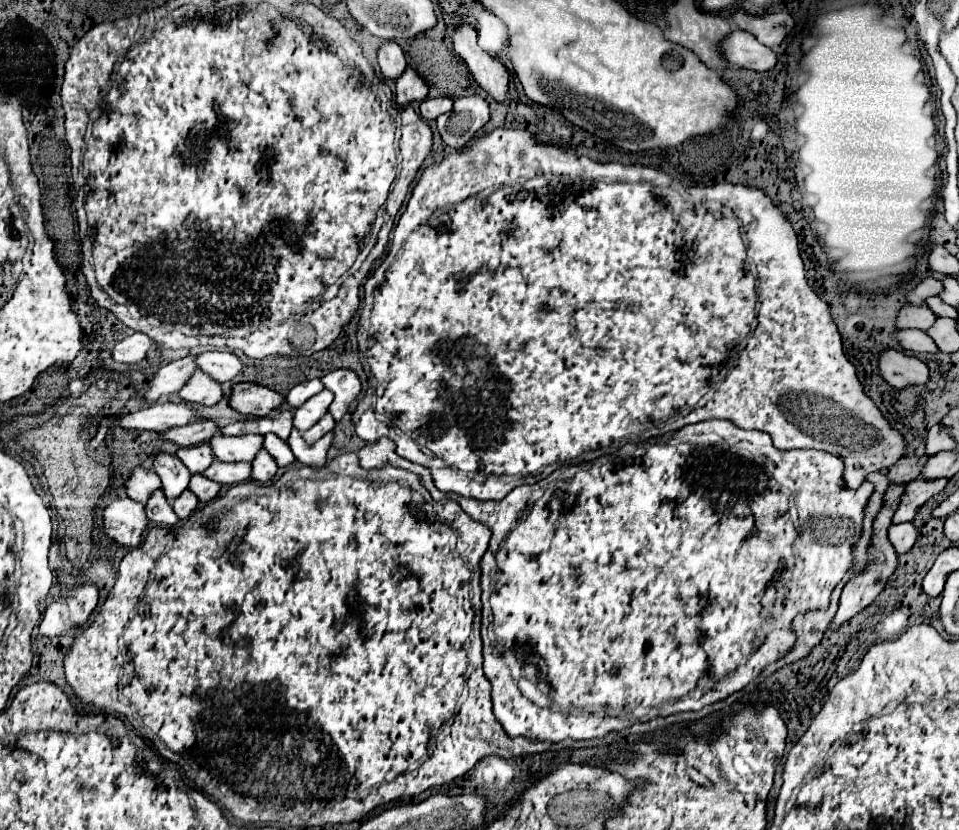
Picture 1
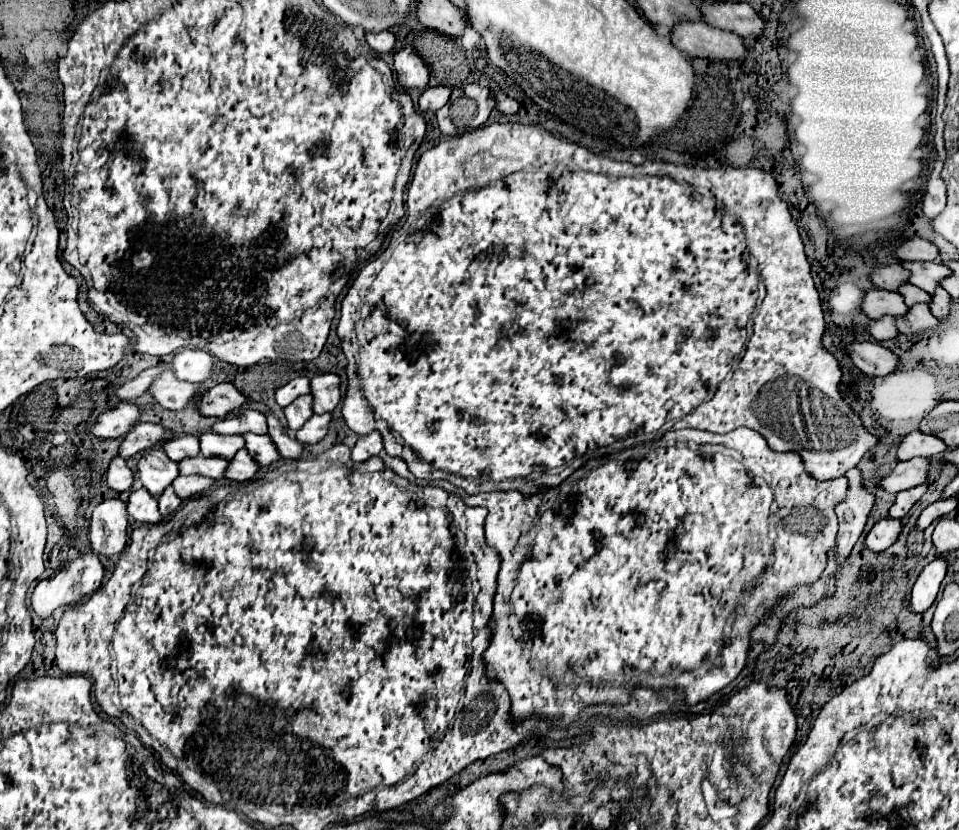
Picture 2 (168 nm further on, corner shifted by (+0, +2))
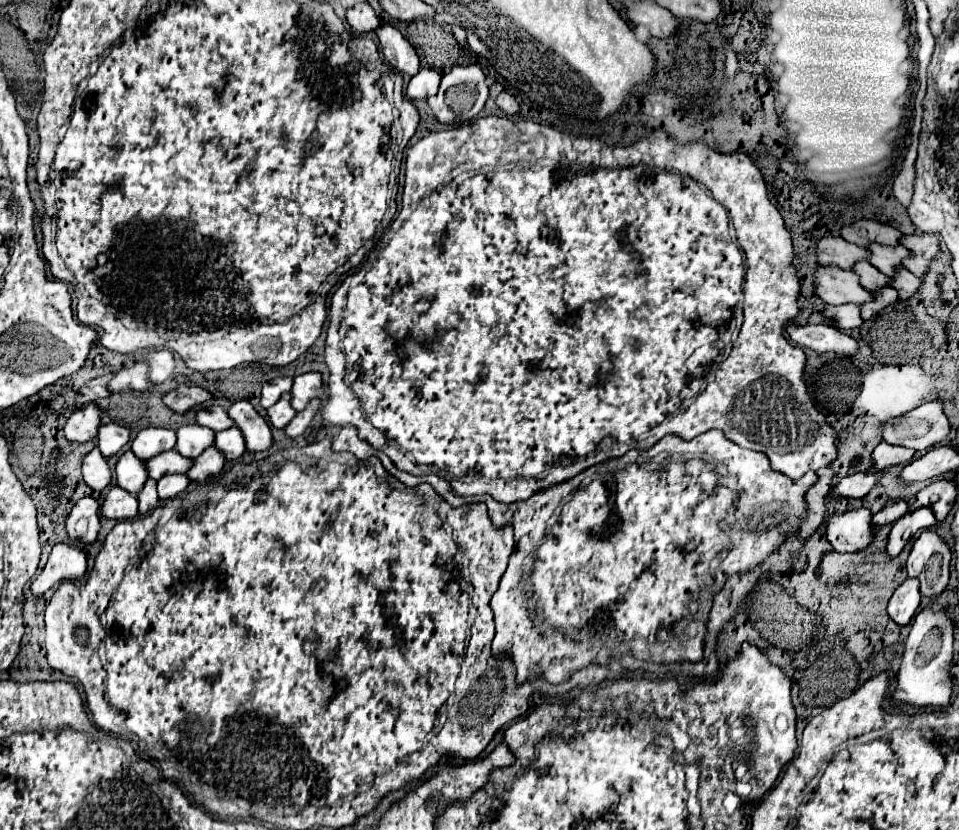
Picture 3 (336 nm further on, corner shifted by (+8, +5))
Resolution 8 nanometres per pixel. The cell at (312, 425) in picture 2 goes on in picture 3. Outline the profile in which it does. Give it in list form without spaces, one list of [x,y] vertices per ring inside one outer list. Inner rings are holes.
[[[311,400],[309,406],[307,406],[303,412],[297,412],[297,416],[287,424],[285,434],[287,434],[289,438],[301,436],[301,434],[309,428],[309,424],[311,424],[313,416],[319,412],[319,408],[321,408],[321,400]]]

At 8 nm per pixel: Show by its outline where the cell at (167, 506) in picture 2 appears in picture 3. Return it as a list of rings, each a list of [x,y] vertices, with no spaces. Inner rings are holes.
[[[147,480],[145,488],[139,492],[139,514],[149,514],[151,510],[155,510],[159,506],[159,496],[157,496],[157,482],[155,480]]]

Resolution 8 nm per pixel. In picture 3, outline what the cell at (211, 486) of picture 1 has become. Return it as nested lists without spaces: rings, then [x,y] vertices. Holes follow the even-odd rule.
[[[171,474],[171,476],[163,476],[157,482],[157,490],[159,490],[159,498],[161,500],[169,500],[179,496],[183,490],[187,490],[187,486],[191,484],[191,480],[187,480],[187,474]]]

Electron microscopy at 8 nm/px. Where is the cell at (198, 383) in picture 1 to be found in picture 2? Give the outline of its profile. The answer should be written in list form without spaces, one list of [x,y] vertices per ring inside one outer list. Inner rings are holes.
[[[163,371],[149,387],[149,395],[165,409],[183,409],[199,395],[197,383],[179,383],[173,371]]]

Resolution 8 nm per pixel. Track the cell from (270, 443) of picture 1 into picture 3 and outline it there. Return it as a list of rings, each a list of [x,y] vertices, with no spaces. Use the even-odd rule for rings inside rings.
[[[235,426],[229,428],[229,430],[217,432],[215,446],[227,456],[227,460],[237,460],[237,458],[241,458],[247,452],[247,448],[243,444],[243,434]]]

